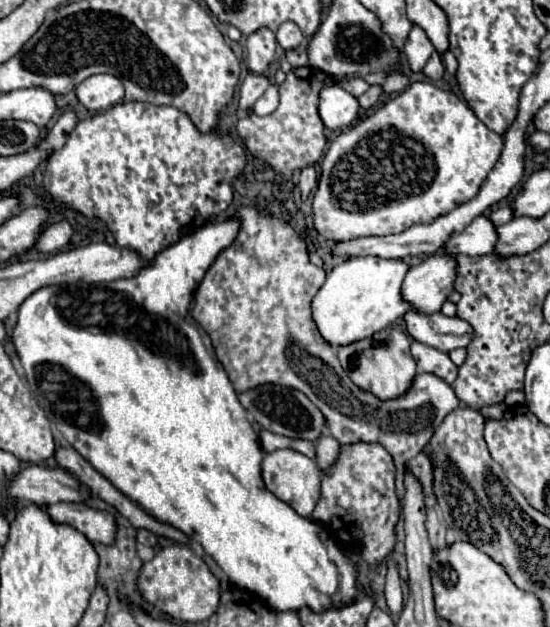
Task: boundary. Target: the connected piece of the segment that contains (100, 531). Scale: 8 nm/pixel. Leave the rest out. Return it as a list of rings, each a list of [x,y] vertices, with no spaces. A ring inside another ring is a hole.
[[[48,504],[44,506],[44,512],[52,518],[56,524],[68,524],[82,532],[90,542],[100,542],[100,544],[110,544],[114,542],[114,532],[116,532],[116,522],[112,514],[92,510],[86,504]]]

